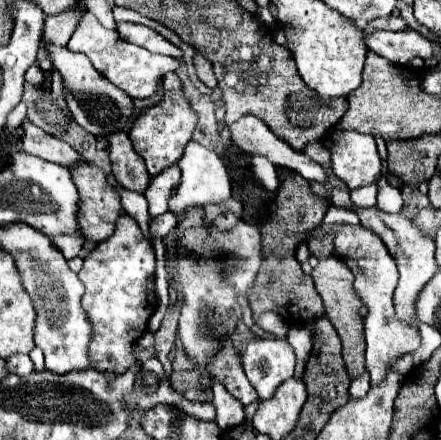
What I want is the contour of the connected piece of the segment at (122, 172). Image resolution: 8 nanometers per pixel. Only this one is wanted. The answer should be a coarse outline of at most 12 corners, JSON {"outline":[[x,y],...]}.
{"outline":[[128,134],[108,136],[110,168],[126,190],[144,192],[150,182]]}

